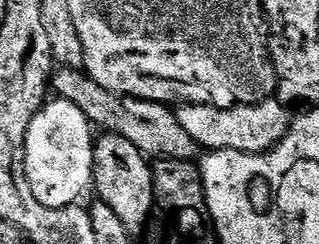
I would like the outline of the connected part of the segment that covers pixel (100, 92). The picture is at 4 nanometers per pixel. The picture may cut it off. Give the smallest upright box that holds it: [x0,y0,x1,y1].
[51,67,199,161]

